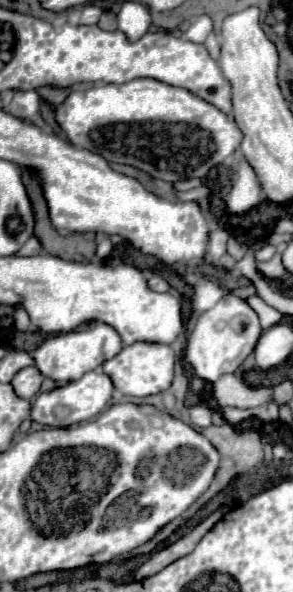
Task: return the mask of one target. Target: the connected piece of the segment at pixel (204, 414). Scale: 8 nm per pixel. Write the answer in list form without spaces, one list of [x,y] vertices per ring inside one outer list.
[[[206,405],[190,407],[190,421],[196,427],[210,427],[212,425],[212,411]]]

